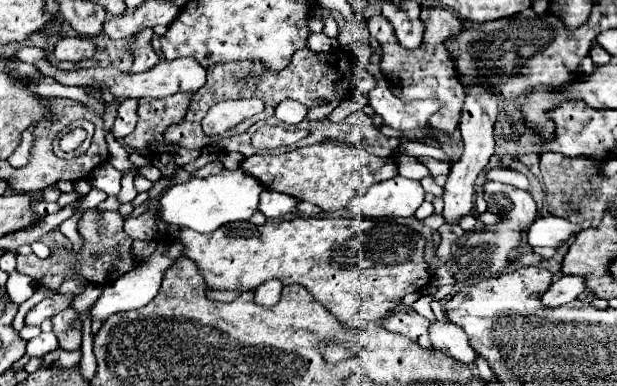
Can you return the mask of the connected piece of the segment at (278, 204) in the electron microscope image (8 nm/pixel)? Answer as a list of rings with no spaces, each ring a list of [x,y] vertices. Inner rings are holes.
[[[264,189],[260,193],[260,211],[272,219],[272,221],[282,221],[286,217],[296,215],[298,211],[298,199],[286,193],[272,191],[272,189]]]

